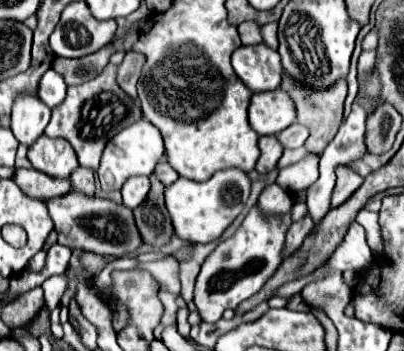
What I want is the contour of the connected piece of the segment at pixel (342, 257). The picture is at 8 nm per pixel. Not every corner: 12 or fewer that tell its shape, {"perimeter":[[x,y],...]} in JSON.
{"perimeter":[[352,222],[344,240],[322,270],[306,276],[324,276],[352,270],[366,274],[372,258],[364,228]]}

